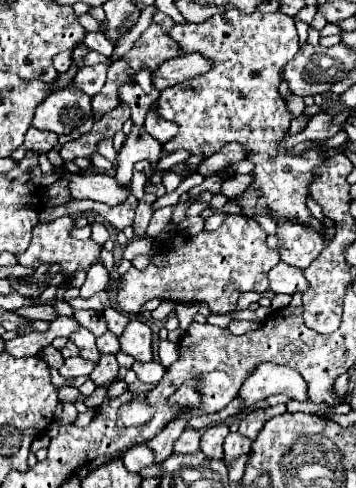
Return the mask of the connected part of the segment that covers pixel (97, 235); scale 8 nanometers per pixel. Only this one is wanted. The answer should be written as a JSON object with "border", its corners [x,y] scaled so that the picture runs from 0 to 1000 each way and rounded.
{"border":[[[264,455],[256,459],[256,469],[258,469],[256,490],[261,490],[281,504],[289,504],[292,498],[309,486],[298,465],[289,459]]]}

